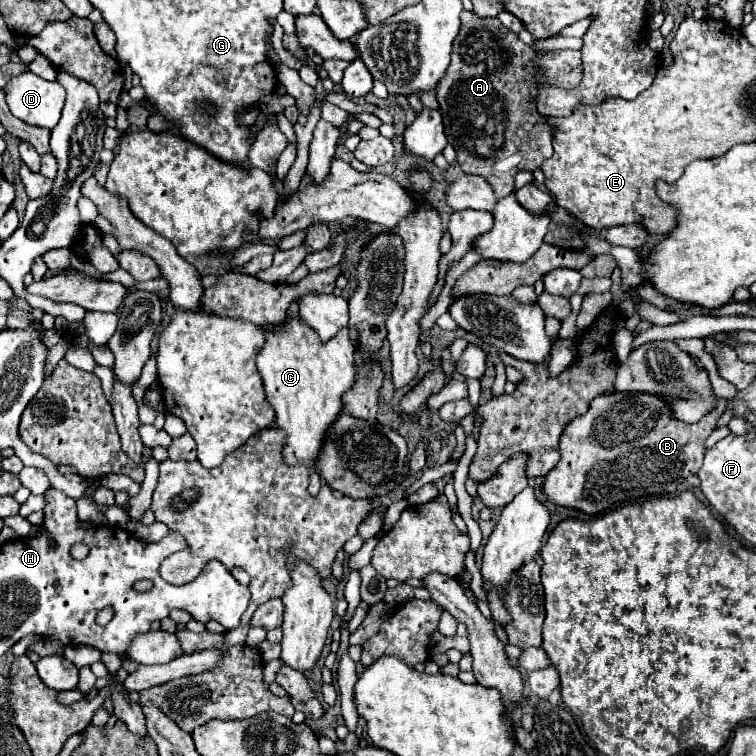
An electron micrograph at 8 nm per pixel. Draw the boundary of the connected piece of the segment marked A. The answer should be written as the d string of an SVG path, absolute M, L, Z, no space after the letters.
M473 10L461 12L461 30L453 42L453 56L447 76L437 86L439 110L449 144L457 150L457 162L465 174L477 174L489 180L497 198L503 198L515 188L515 174L521 170L537 170L553 156L553 126L537 110L537 76L539 72L551 86L575 88L581 82L581 52L579 50L535 50L519 40L515 32L505 28L499 18L481 18Z

